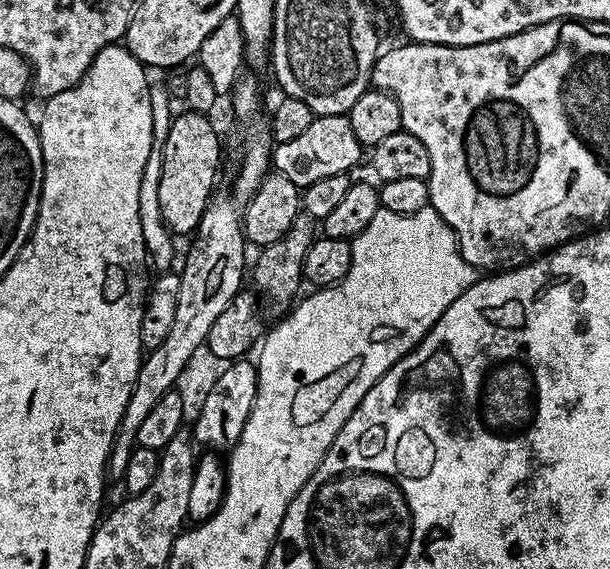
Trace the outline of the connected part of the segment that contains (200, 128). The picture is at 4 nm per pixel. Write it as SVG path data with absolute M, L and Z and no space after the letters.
M184 110L184 113L182 113L181 116L180 113L173 115L170 134L166 134L166 150L164 151L164 157L162 158L162 186L158 186L158 198L159 201L162 202L162 218L166 222L168 229L170 229L174 234L180 234L180 232L188 232L188 234L195 233L209 200L213 199L214 196L212 187L216 184L216 171L220 168L220 136L216 133L215 126L212 125L208 119L209 117L203 112Z

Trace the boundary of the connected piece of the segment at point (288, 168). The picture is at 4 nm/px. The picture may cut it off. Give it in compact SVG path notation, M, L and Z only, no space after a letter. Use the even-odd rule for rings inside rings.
M347 115L316 116L299 138L275 145L274 168L279 175L290 178L290 182L303 190L322 178L330 178L330 174L351 173L352 167L360 160L360 152L362 153L362 146Z

